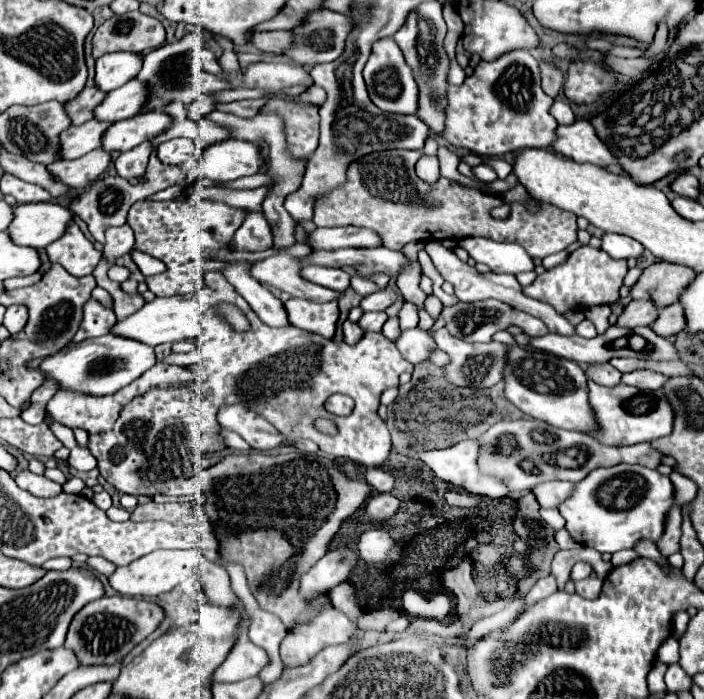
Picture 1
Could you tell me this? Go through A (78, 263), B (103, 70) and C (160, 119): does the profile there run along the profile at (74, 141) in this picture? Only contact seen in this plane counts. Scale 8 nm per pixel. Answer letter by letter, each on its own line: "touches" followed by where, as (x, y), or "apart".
A: apart
B: apart
C: touches (103, 134)

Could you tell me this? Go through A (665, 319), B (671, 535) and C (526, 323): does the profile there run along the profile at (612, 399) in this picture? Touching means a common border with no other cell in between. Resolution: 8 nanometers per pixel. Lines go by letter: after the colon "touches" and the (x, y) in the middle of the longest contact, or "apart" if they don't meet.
A: apart
B: apart
C: apart

